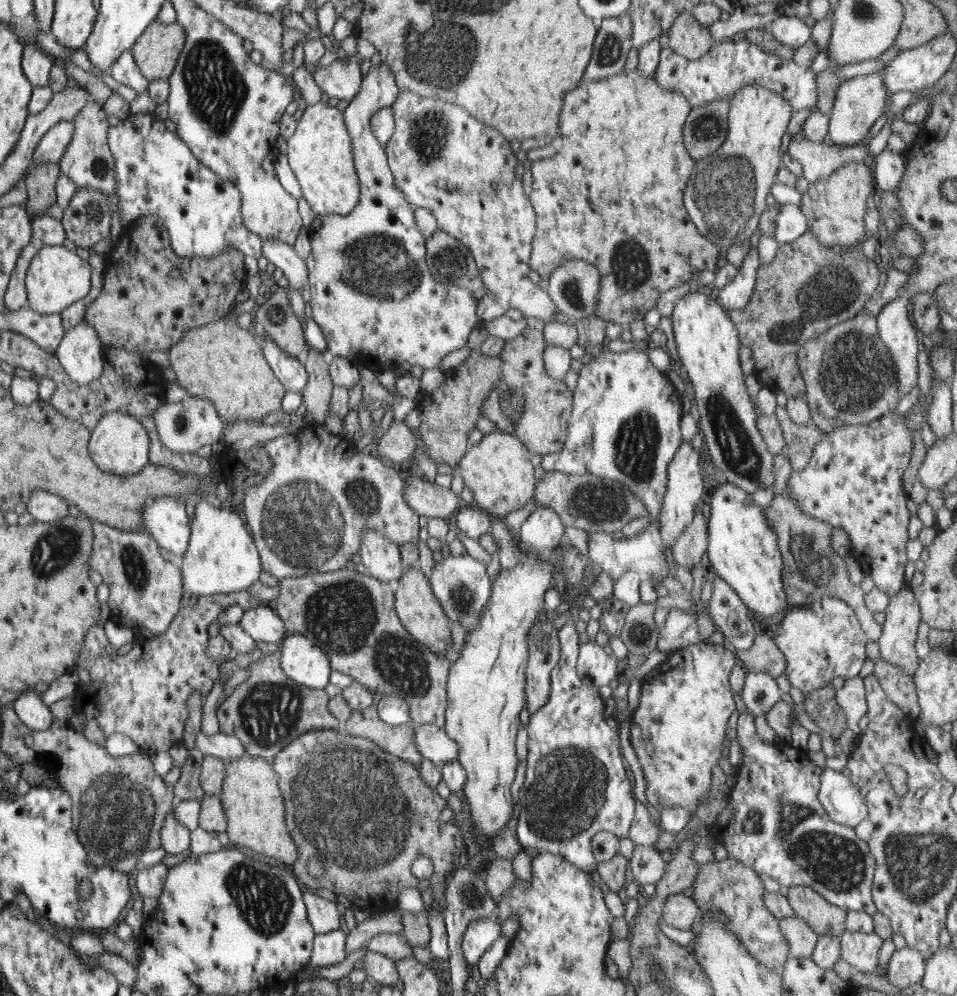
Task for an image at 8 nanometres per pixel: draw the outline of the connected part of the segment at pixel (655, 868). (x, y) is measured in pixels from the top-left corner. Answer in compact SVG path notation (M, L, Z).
M638 845L629 858L629 876L635 878L636 886L657 884L666 872L666 865L654 847Z

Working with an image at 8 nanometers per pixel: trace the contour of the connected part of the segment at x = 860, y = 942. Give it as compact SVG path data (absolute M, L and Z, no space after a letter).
M845 931L841 940L841 958L849 962L859 977L864 972L873 972L879 966L879 952L883 939L874 933Z

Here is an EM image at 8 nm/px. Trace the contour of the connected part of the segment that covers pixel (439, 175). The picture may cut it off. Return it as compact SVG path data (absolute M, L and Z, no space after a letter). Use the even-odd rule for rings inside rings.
M402 89L401 94L397 97L392 108L393 114L396 116L396 132L393 133L390 140L384 143L383 146L388 154L389 166L392 168L395 176L396 185L405 193L405 198L408 199L414 208L427 208L436 217L439 230L444 231L446 234L453 235L454 238L463 242L470 249L470 253L472 254L472 257L474 257L480 275L482 275L482 283L484 283L484 287L486 287L486 296L482 296L478 301L478 317L480 317L483 322L492 321L493 319L502 316L502 314L506 315L508 310L516 309L523 314L524 318L533 317L540 319L545 323L554 322L555 315L553 314L560 313L558 307L554 305L554 301L550 299L548 292L542 290L542 288L534 284L534 282L528 277L531 270L529 268L529 260L532 250L531 242L536 232L536 213L530 199L526 196L526 192L522 189L522 181L518 181L514 174L517 159L516 153L514 155L510 150L510 142L503 138L499 132L492 130L488 125L480 124L478 120L470 118L460 106L452 106L450 102L438 98L434 93L421 94L412 89ZM482 166L490 170L490 178L488 178L488 182L494 184L496 188L486 190L488 186L484 186L484 180L482 180L482 170L480 170Z

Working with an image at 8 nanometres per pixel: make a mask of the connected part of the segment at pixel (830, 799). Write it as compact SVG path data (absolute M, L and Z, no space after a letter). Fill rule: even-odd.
M825 769L820 776L819 802L830 820L853 829L868 815L861 792L841 772Z

